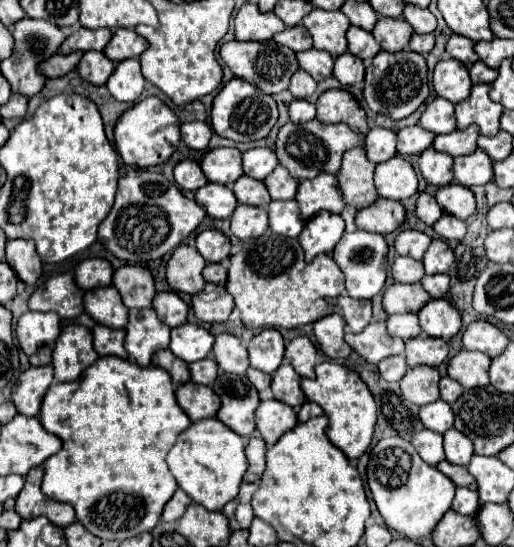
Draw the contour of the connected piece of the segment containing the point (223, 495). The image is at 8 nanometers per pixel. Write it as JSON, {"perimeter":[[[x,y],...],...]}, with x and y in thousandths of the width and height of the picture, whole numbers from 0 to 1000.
{"perimeter":[[[397,764],[374,771],[327,826],[327,856],[346,888],[401,932],[432,932],[440,918],[463,907],[463,892],[482,859],[479,808],[455,786],[440,782],[424,764]]]}

